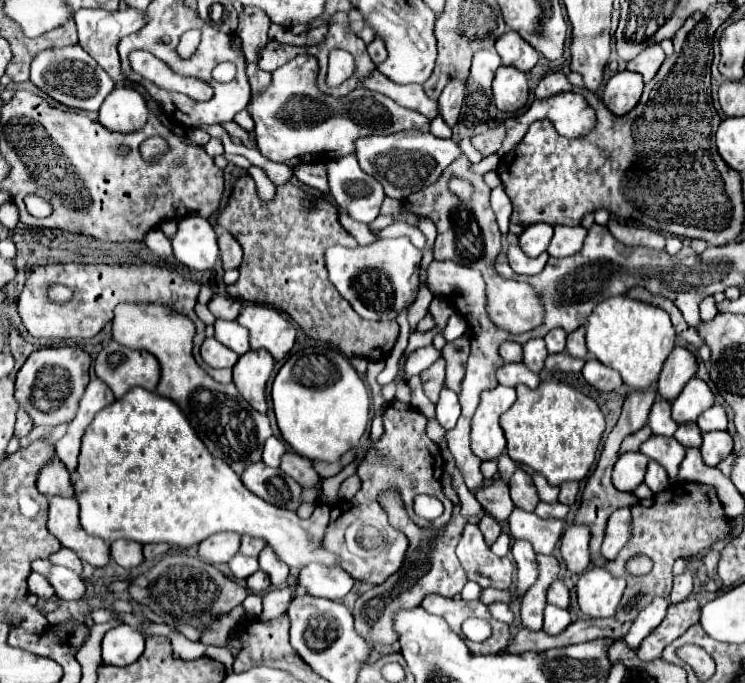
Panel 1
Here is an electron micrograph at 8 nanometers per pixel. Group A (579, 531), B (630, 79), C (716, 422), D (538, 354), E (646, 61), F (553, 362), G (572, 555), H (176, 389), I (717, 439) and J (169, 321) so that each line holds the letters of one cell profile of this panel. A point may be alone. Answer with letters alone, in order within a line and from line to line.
A G
B
C
D
E
F
H J
I

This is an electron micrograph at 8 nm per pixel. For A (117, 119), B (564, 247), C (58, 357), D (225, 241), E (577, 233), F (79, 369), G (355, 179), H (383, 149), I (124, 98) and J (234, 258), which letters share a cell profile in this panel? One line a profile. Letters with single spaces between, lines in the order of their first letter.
A I
B E
C F
D J
G
H

